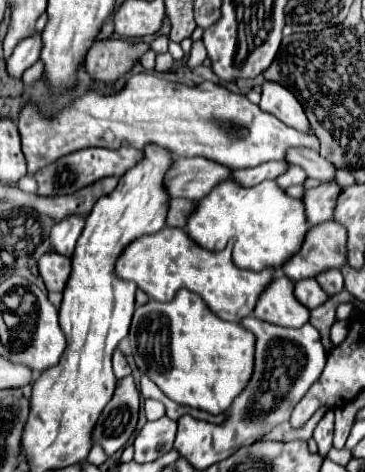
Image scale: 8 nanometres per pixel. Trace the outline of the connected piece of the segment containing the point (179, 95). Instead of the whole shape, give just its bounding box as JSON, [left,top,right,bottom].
[19,74,319,176]

